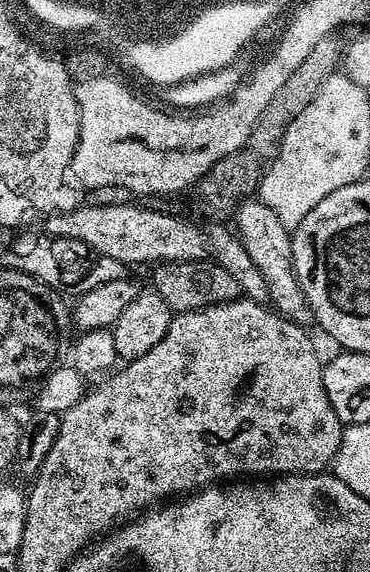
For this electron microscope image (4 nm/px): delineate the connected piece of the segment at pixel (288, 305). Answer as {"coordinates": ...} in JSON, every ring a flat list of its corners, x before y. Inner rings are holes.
{"coordinates":[[247,198,241,201,236,211,238,211,237,235,242,245,248,250,248,258,252,258,258,273,270,287,273,307,281,315,293,320,295,324,309,325,312,313,310,305,306,302,306,296,302,293,302,287,298,285,298,276,294,272,292,246,290,245,291,229,285,228,280,218,276,218,276,214,272,214,272,210,268,210,268,206,264,206,257,198]]}

